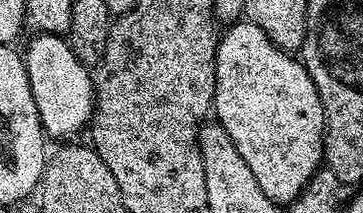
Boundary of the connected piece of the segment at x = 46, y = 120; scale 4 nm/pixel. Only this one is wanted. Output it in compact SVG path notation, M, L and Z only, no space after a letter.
M39 33L38 38L30 42L30 51L25 51L26 71L28 80L32 84L32 96L36 99L36 108L40 112L42 129L51 139L70 140L73 134L78 134L87 129L90 115L94 112L94 78L91 71L75 54L72 53L65 37L57 34Z

